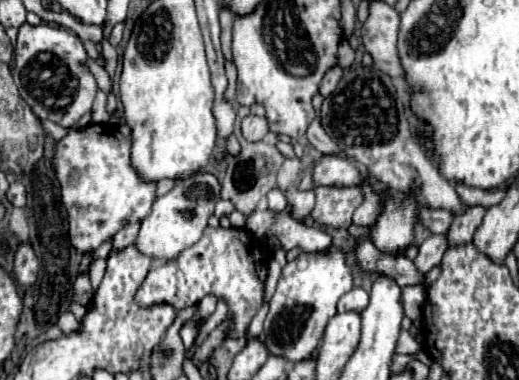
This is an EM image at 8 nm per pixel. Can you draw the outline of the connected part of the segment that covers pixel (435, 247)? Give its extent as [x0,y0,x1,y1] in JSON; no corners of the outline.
[414,234,446,274]

